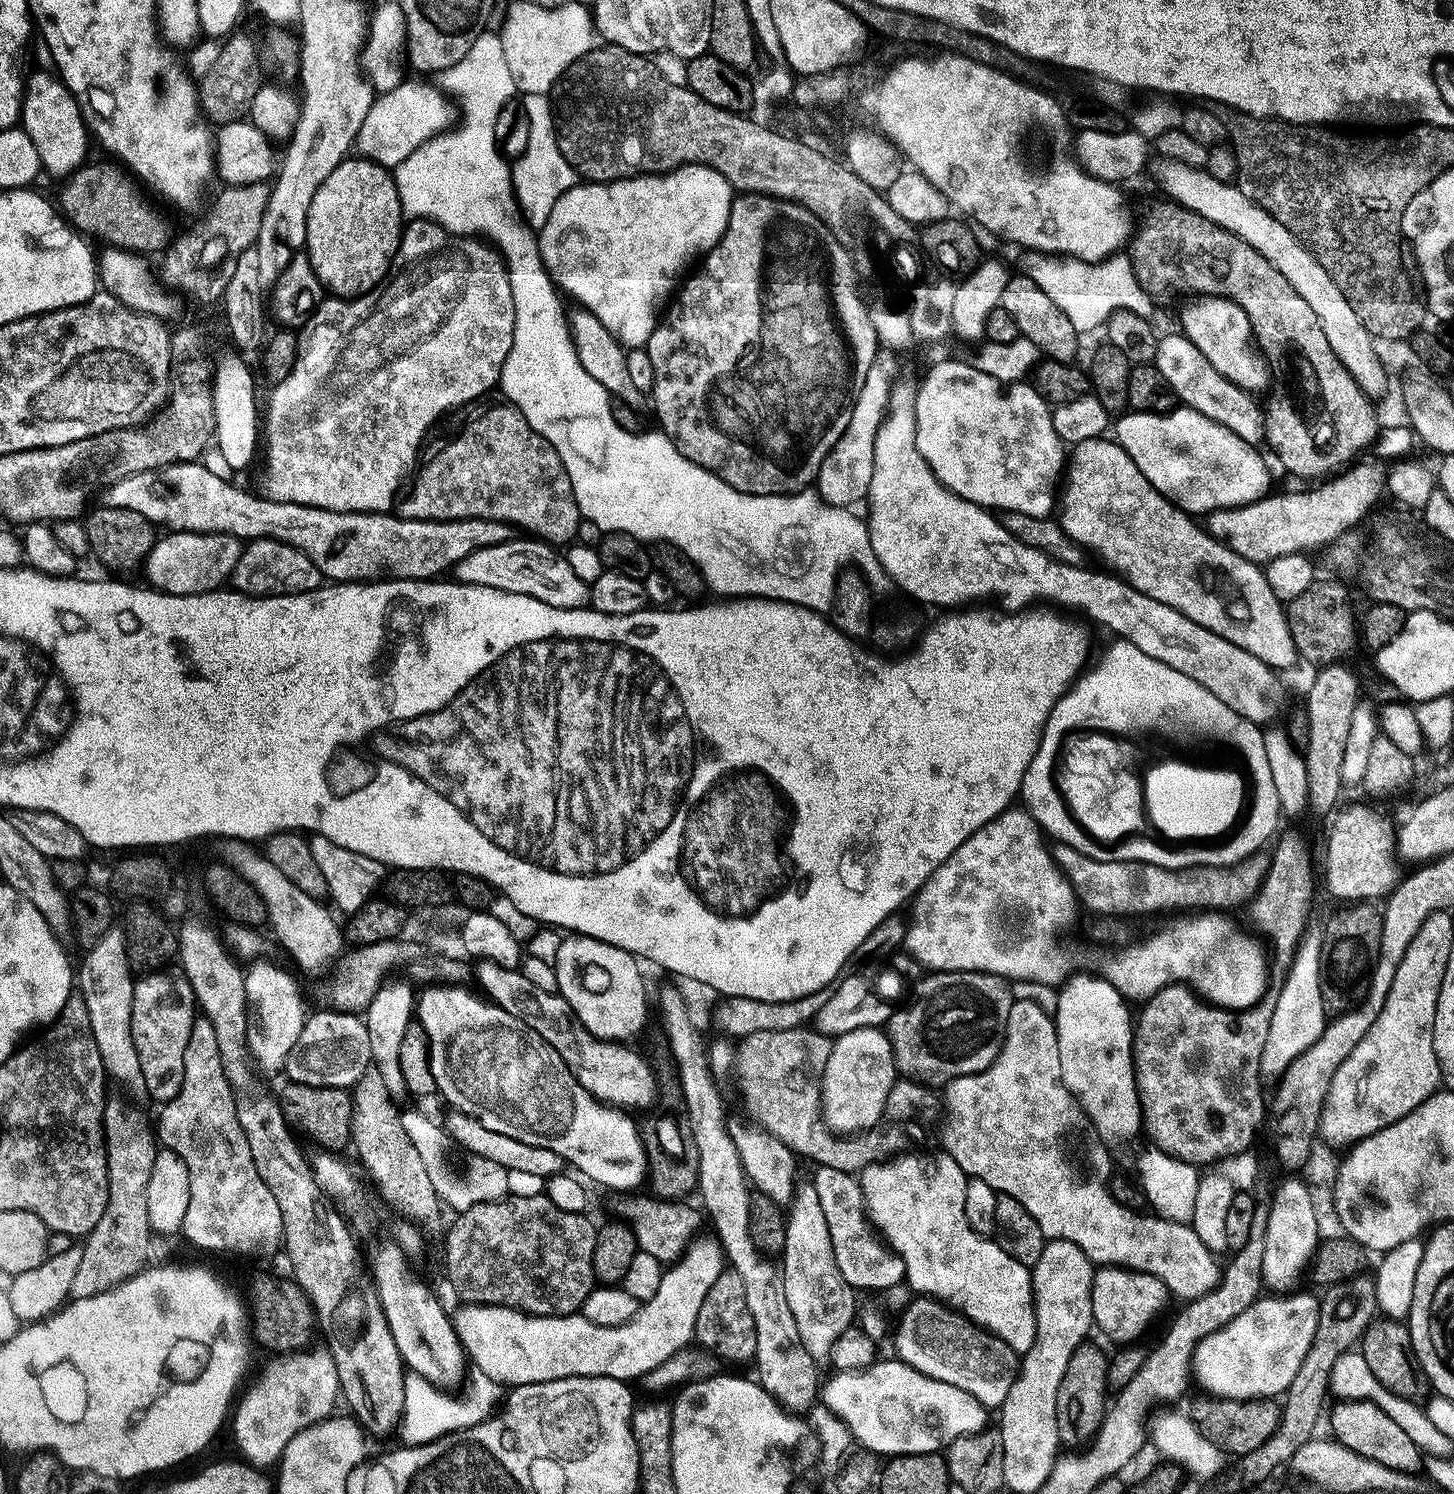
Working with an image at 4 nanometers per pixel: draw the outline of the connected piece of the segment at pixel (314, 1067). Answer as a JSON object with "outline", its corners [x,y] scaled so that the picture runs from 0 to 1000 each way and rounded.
{"outline":[[[225,676],[213,679],[208,695],[198,710],[197,722],[202,726],[219,728],[244,729],[252,716],[257,714],[256,698],[252,685],[247,679]]]}

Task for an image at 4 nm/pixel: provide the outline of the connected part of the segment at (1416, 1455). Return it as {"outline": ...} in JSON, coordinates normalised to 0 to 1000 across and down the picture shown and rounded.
{"outline":[[[926,937],[918,940],[919,959],[917,963],[920,967],[931,971],[931,973],[937,973],[937,976],[950,979],[950,981],[956,984],[961,984],[964,989],[974,988],[980,985],[981,975],[977,973],[974,964],[969,956],[965,953],[959,952],[956,946],[950,946],[948,941],[942,937]]]}

